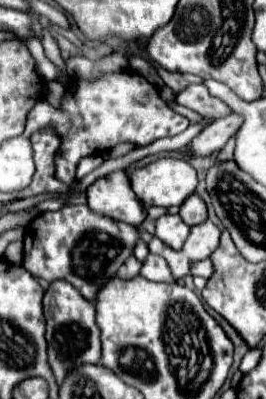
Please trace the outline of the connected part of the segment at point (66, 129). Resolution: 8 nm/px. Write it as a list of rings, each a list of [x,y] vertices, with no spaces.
[[[127,69],[121,73],[105,75],[95,83],[71,81],[59,109],[51,107],[47,101],[37,101],[29,113],[25,133],[31,135],[37,129],[51,125],[63,139],[59,155],[55,157],[55,175],[59,181],[71,185],[75,181],[77,163],[83,157],[105,153],[117,143],[133,143],[135,147],[145,147],[157,139],[179,135],[187,129],[189,119],[171,111],[153,85],[149,85],[139,73]]]

